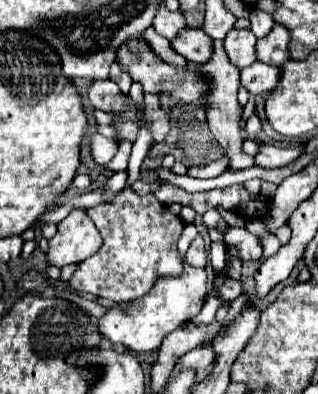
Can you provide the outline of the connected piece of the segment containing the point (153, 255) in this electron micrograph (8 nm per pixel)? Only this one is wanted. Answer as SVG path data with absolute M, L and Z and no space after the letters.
M125 188L109 204L89 208L89 216L103 236L103 246L97 254L79 264L69 284L79 292L91 292L111 302L129 302L141 298L161 276L183 272L183 260L177 250L177 240L183 232L183 220L169 212L153 192L139 196Z

